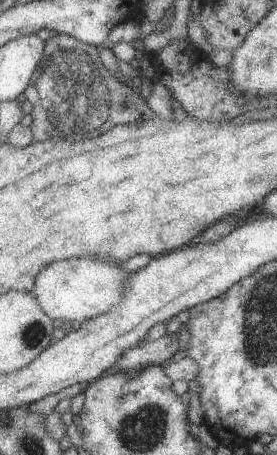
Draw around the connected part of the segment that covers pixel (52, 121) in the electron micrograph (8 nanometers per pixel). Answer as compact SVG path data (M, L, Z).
M55 33L45 42L43 58L24 93L29 106L33 107L33 122L29 128L34 142L54 137L85 141L101 136L114 127L156 117L144 98L112 77L112 72L101 61L97 45L80 42L67 34Z

